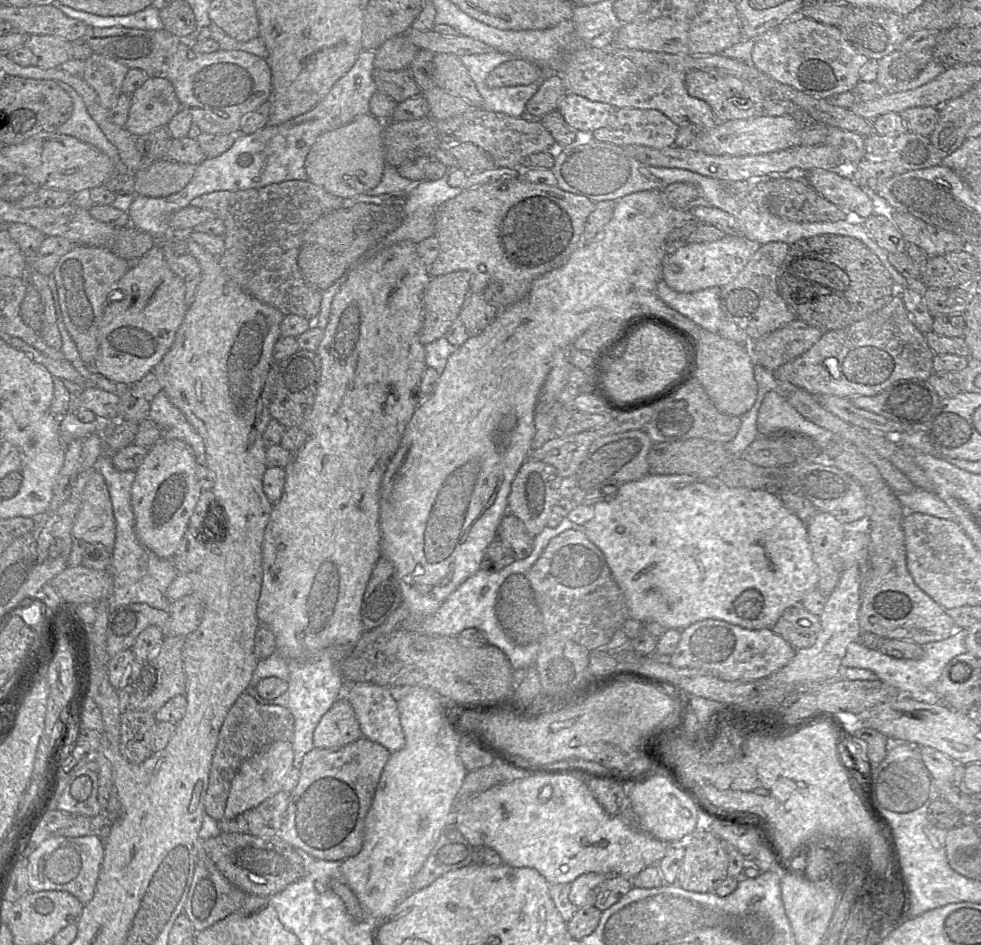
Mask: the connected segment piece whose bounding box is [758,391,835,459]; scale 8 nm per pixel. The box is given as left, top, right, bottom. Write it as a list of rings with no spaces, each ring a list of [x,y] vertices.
[[[770,391],[768,392],[761,404],[761,407],[759,409],[758,413],[758,431],[759,436],[774,436],[781,432],[796,432],[803,435],[806,435],[810,438],[812,438],[819,446],[820,446],[820,459],[821,459],[821,447],[824,445],[829,444],[831,441],[833,441],[835,435],[825,429],[822,428],[811,421],[807,420],[805,417],[803,417],[788,401],[785,397],[780,395],[777,391]]]

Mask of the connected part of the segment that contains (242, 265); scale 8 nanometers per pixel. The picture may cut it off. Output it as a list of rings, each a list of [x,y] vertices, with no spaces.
[[[289,180],[239,191],[215,191],[195,197],[190,202],[190,206],[208,209],[224,222],[224,252],[219,257],[219,264],[230,279],[260,302],[279,309],[284,316],[295,314],[310,321],[319,313],[323,291],[308,287],[299,269],[298,257],[303,235],[320,217],[343,208],[343,204],[344,199],[310,180]]]

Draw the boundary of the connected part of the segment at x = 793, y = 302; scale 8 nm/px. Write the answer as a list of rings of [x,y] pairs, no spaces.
[[[826,234],[789,245],[789,254],[779,271],[778,290],[797,319],[822,332],[846,329],[878,312],[895,295],[900,295],[890,272],[877,255],[854,237]]]

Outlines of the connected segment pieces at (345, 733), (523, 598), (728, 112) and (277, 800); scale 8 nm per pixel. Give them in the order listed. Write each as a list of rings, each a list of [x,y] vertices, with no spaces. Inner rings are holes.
[[[339,697],[314,730],[314,748],[338,749],[361,738],[362,732],[349,700]]]
[[[511,574],[504,580],[496,594],[495,611],[503,632],[514,644],[539,642],[545,635],[542,613],[523,574]]]
[[[692,69],[686,75],[686,88],[693,97],[706,101],[719,122],[762,116],[766,97],[760,89],[746,79],[715,69]]]
[[[283,791],[266,799],[257,807],[243,813],[249,833],[259,837],[273,837],[284,822],[290,793]]]

